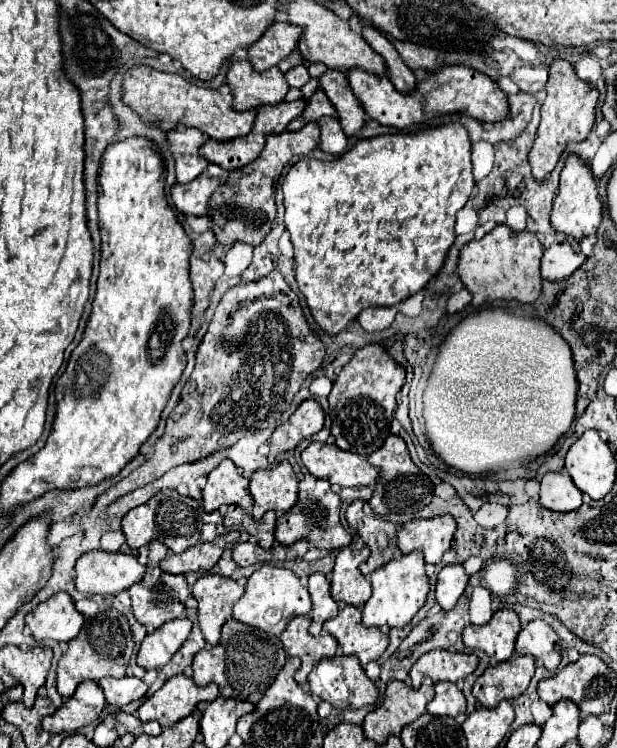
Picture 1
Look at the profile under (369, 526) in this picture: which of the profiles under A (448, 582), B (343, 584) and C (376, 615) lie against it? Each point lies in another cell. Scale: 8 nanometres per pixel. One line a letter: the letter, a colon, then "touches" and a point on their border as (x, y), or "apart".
A: apart
B: touches (359, 568)
C: touches (382, 565)

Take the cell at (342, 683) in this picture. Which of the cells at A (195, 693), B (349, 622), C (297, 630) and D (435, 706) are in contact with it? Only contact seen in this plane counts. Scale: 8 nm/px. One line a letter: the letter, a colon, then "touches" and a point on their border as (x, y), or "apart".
A: apart
B: touches (353, 655)
C: touches (317, 663)
D: apart

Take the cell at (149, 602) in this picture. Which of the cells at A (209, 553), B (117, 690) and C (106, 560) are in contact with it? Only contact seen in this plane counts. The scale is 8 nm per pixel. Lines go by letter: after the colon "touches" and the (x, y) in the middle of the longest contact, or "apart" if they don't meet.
A: touches (168, 571)
B: apart
C: touches (139, 580)

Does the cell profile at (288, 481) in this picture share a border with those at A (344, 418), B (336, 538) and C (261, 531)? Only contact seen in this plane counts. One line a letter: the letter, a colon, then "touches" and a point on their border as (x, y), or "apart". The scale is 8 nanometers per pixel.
A: apart
B: touches (291, 506)
C: touches (265, 512)

